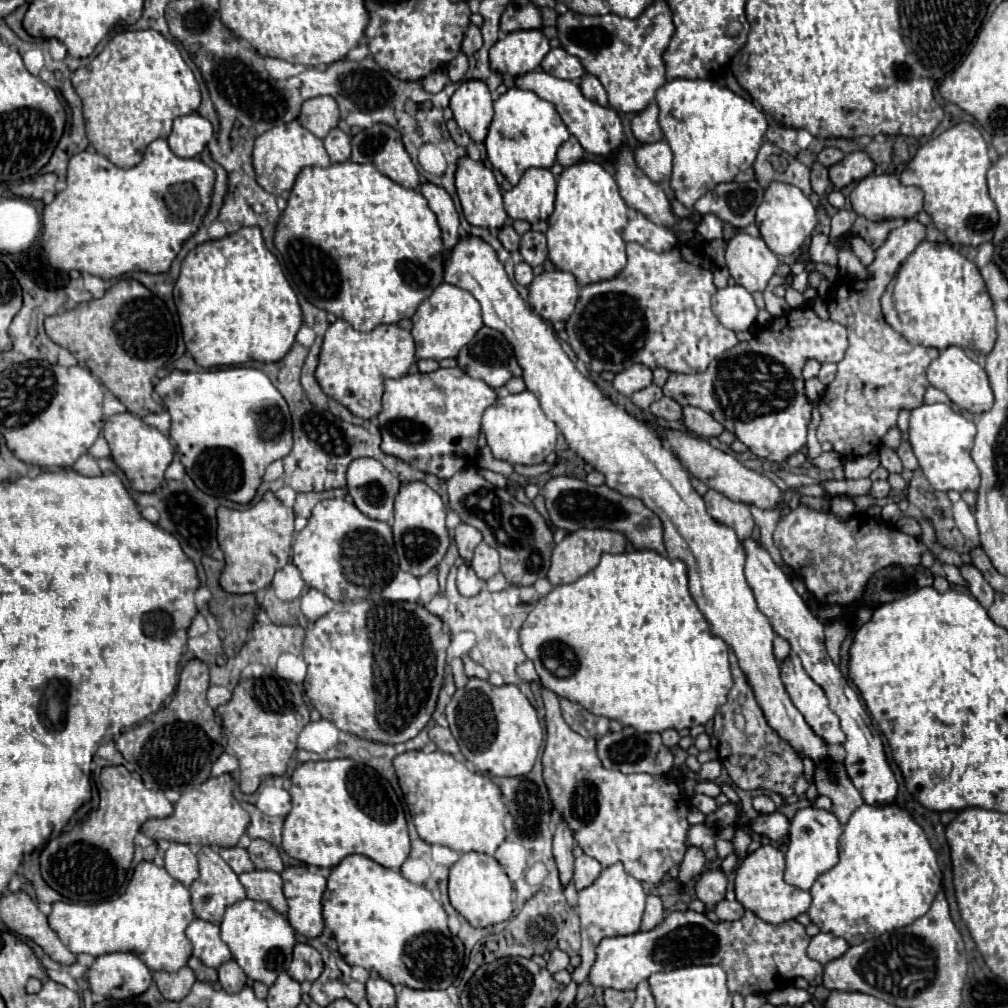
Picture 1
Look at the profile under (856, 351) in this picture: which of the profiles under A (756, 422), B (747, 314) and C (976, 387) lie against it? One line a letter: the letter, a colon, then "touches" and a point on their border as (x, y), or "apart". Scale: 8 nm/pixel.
A: touches (847, 336)
B: apart
C: touches (928, 368)

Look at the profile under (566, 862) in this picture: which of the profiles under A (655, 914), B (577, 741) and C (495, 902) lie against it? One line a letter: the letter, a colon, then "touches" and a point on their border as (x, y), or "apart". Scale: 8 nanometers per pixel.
A: apart
B: touches (568, 827)
C: apart

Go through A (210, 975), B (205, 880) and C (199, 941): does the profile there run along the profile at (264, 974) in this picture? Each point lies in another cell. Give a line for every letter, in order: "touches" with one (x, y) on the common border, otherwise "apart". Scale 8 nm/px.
A: apart
B: touches (230, 906)
C: touches (224, 942)

